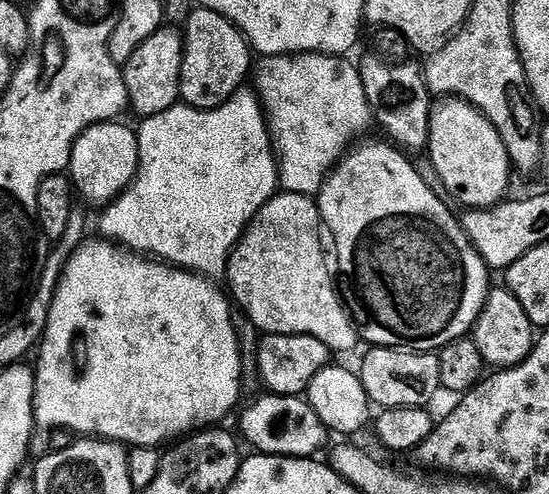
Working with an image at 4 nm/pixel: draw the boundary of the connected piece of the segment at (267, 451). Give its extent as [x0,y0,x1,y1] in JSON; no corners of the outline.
[239,393,327,459]

